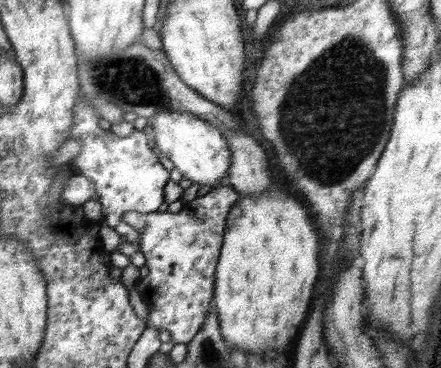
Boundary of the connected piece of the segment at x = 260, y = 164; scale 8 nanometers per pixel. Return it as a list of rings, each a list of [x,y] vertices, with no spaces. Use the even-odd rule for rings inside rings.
[[[239,129],[219,131],[229,143],[231,166],[227,183],[240,195],[259,194],[271,187],[271,171],[265,150],[255,138]]]

